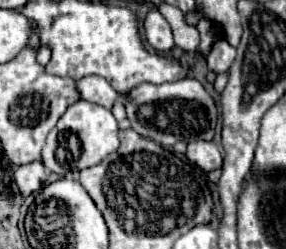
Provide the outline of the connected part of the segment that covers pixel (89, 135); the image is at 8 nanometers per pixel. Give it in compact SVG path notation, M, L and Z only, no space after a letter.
M78 101L66 109L58 125L50 131L46 145L42 149L42 163L50 173L58 173L58 175L66 175L70 171L78 173L82 169L102 163L118 147L120 147L118 123L114 115L102 105L90 101Z

